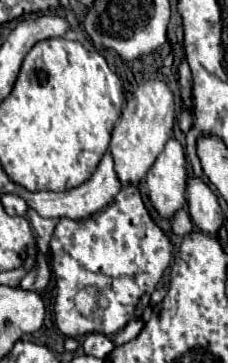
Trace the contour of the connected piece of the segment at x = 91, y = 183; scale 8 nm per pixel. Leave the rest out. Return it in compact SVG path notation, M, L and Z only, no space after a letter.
M107 151L99 163L99 167L95 169L95 173L91 175L91 179L87 179L85 183L81 183L79 187L73 187L69 191L61 191L61 193L53 193L53 191L35 191L29 193L25 191L25 203L35 209L41 217L69 217L69 219L85 219L91 217L95 211L107 207L111 203L111 199L115 199L115 195L121 191L121 181L115 175L113 169L113 159L111 153Z

